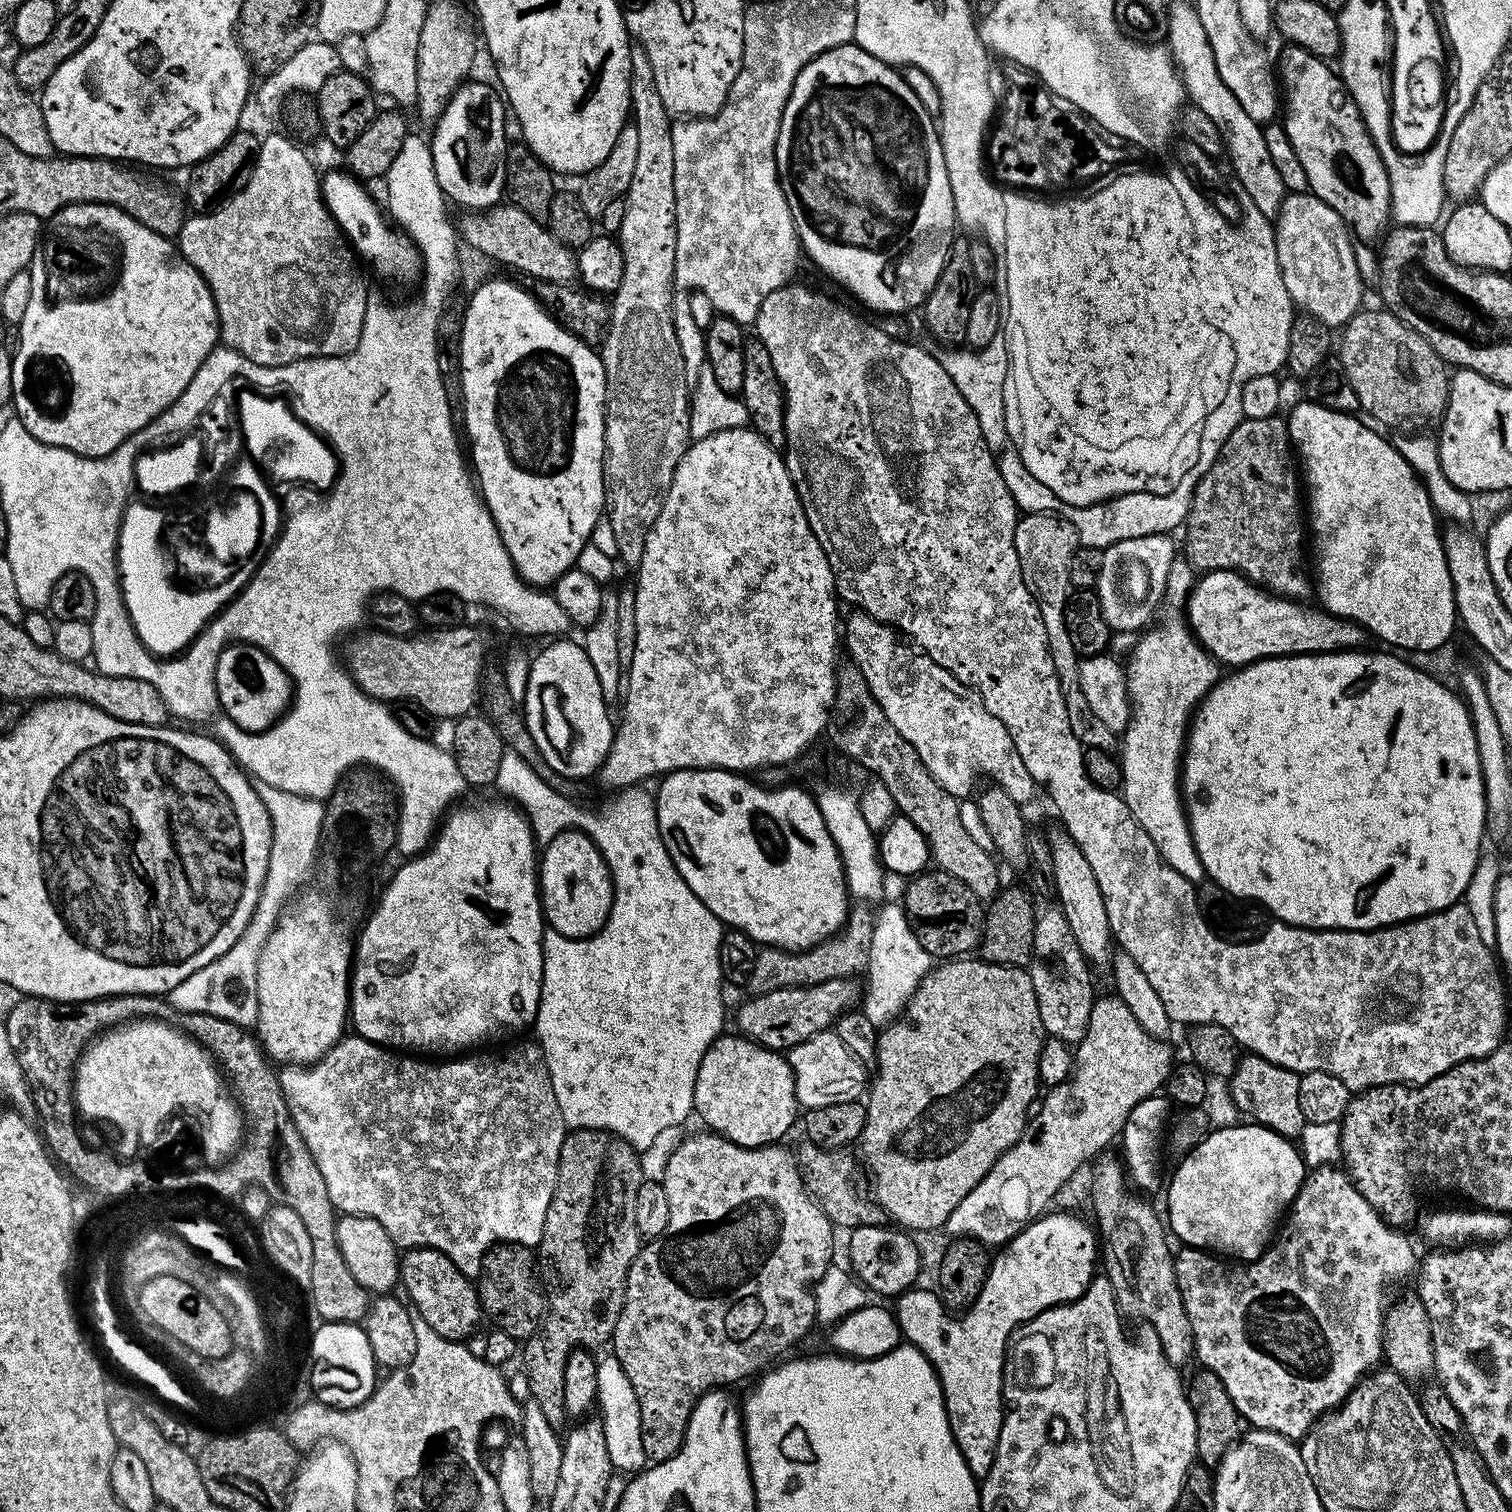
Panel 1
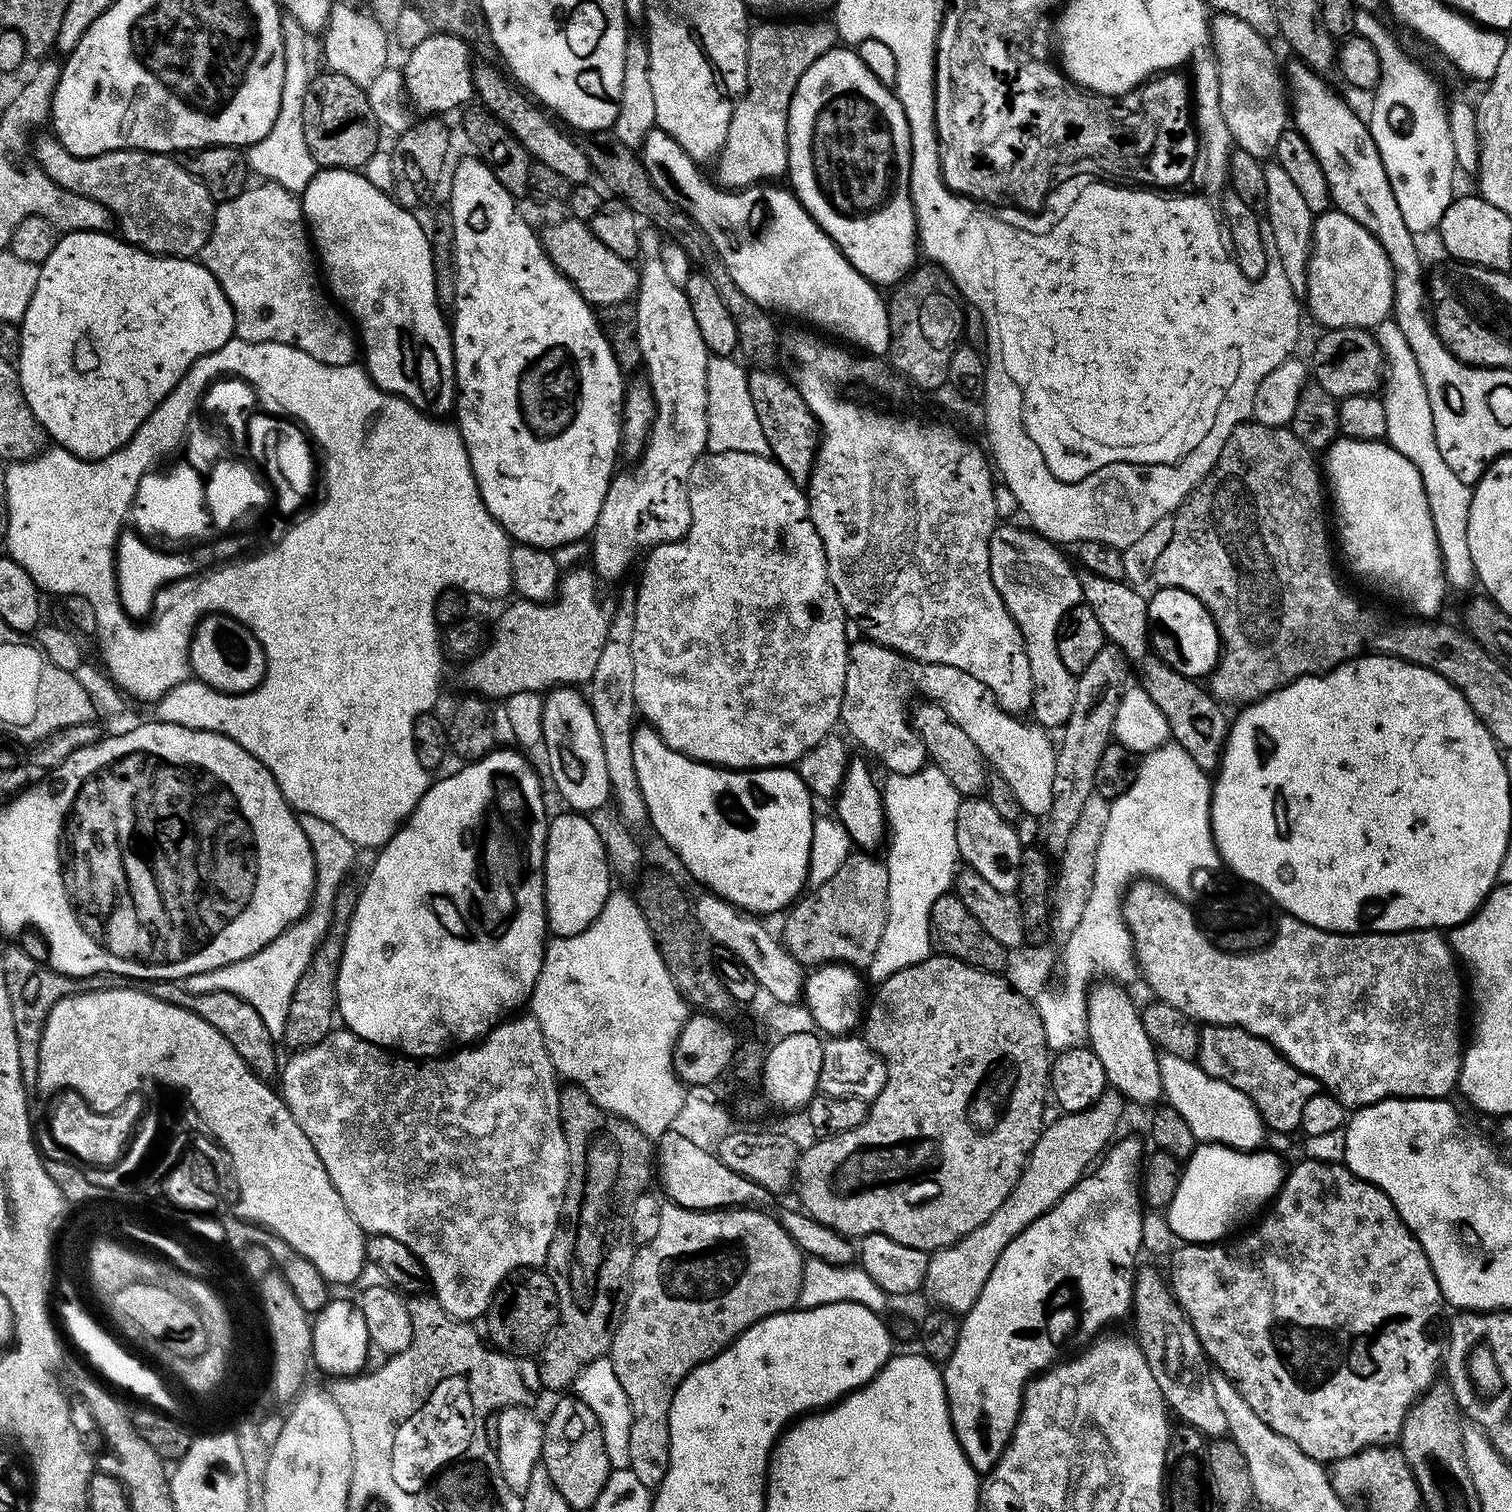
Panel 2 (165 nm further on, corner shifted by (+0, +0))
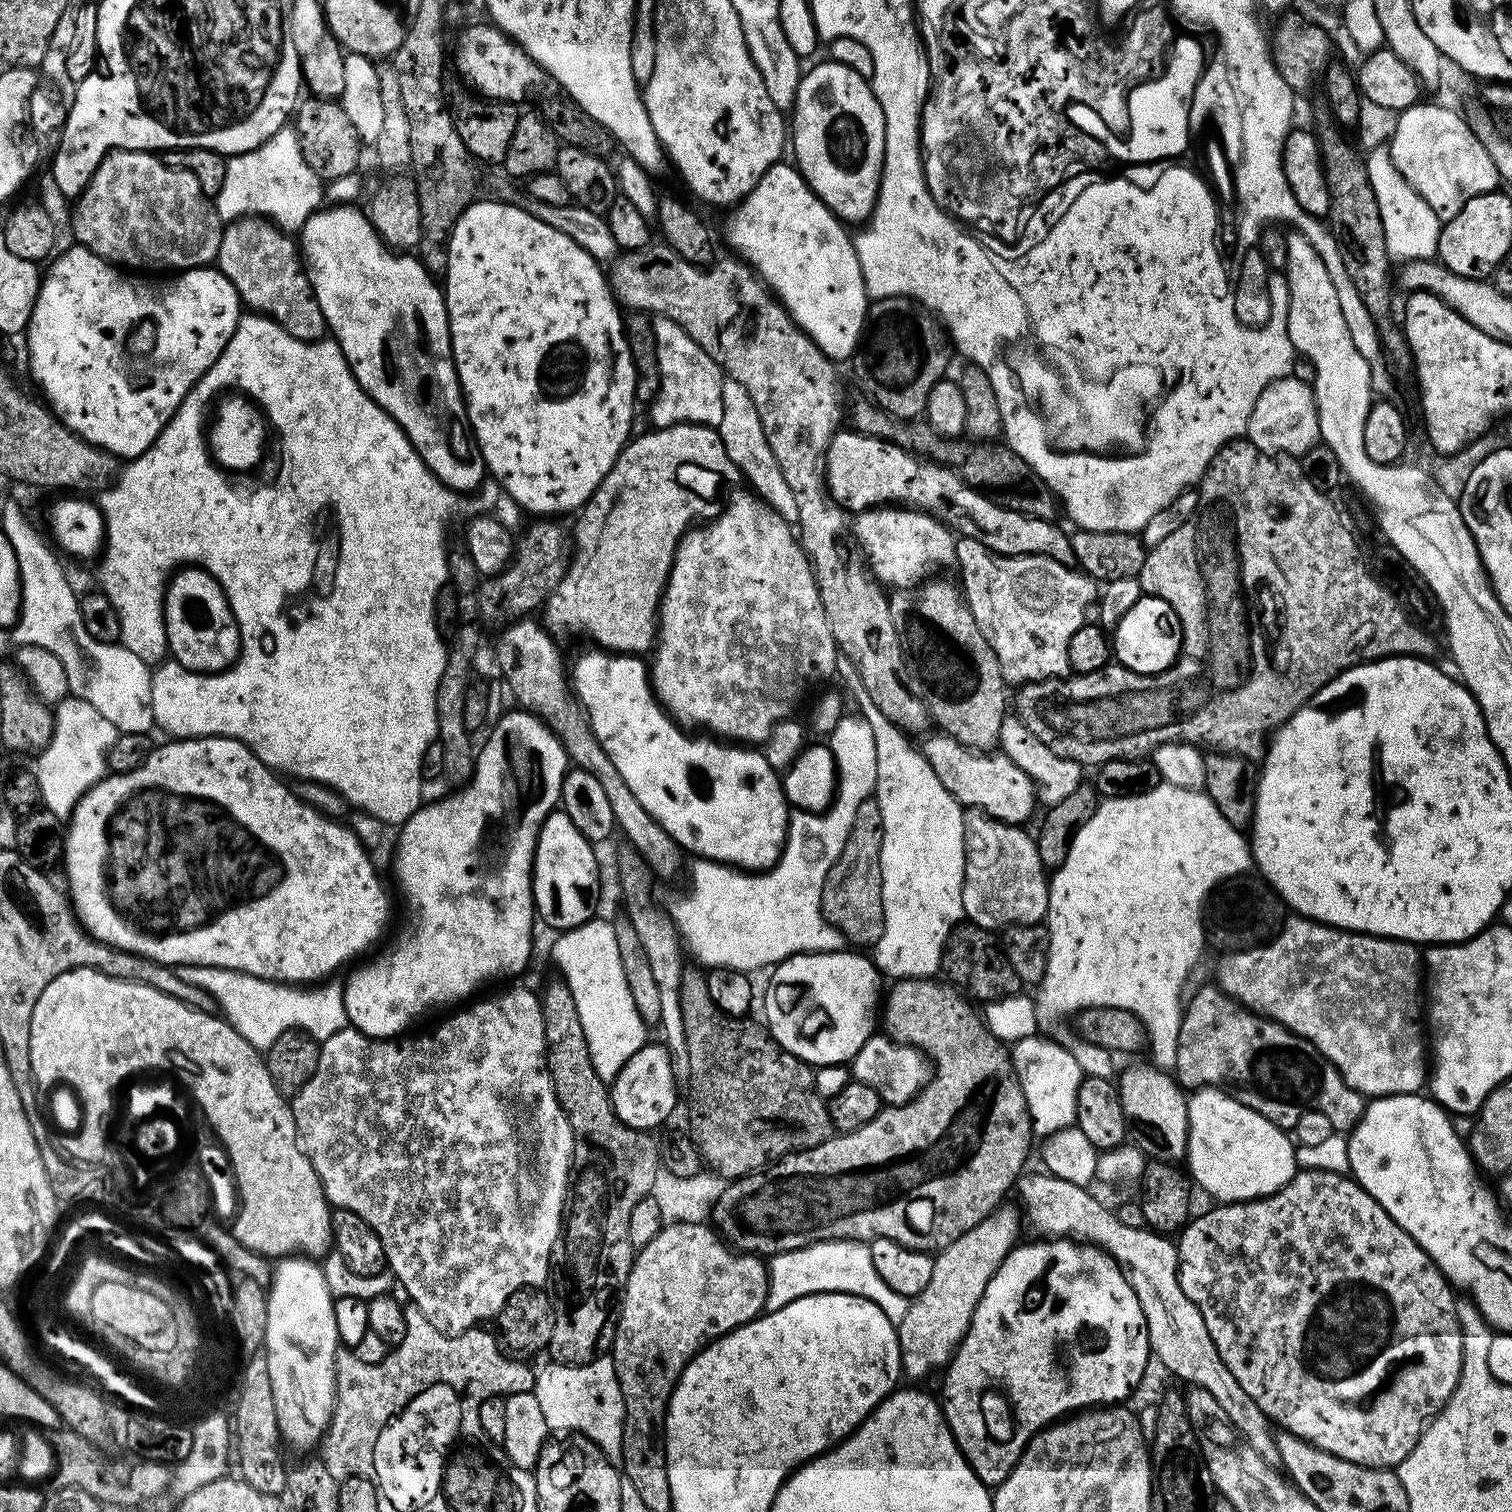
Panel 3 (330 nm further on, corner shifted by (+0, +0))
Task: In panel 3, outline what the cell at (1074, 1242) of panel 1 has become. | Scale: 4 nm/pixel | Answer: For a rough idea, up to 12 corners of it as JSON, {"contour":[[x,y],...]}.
{"contour":[[1021,1243],[945,1374],[1000,1484],[1049,1424],[1124,1402],[1150,1355],[1125,1269]]}

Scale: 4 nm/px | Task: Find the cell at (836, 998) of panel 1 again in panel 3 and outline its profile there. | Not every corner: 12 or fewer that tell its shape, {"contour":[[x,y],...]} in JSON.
{"contour":[[645,1043],[615,1079],[616,1117],[662,1125],[678,1102],[665,1043]]}

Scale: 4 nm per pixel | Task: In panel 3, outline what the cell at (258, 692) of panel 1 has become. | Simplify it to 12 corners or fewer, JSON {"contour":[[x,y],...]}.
{"contour":[[184,566],[164,589],[171,659],[217,673],[240,655],[222,586]]}

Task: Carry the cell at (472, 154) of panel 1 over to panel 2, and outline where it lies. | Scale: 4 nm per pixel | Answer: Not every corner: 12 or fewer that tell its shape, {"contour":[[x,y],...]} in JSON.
{"contour":[[479,158],[454,420],[513,541],[587,537],[626,376]]}

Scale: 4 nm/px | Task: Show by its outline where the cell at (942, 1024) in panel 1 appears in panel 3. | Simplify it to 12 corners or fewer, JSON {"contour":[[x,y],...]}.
{"contour":[[897,980],[908,1104],[731,1181],[735,1249],[935,1254],[1033,1151],[1009,1049],[961,989]]}

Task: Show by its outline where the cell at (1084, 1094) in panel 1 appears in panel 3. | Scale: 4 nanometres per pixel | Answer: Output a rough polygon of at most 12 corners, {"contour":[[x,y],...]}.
{"contour":[[1001,1206],[934,1256],[898,1325],[909,1381],[943,1369],[1020,1216]]}

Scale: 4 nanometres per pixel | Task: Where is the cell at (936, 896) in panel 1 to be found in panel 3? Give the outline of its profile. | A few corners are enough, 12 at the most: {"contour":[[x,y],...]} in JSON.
{"contour":[[961,922],[944,947],[943,975],[973,1001],[1022,988],[1001,941]]}

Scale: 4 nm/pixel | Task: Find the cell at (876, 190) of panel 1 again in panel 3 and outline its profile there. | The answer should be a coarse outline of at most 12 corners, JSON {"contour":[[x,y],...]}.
{"contour":[[841,64],[801,75],[795,167],[842,222],[872,215],[886,118]]}

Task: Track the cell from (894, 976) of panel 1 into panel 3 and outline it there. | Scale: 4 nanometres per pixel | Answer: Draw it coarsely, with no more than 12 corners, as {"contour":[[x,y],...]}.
{"contour":[[865,703],[882,810],[874,963],[932,978],[965,919],[965,809]]}

